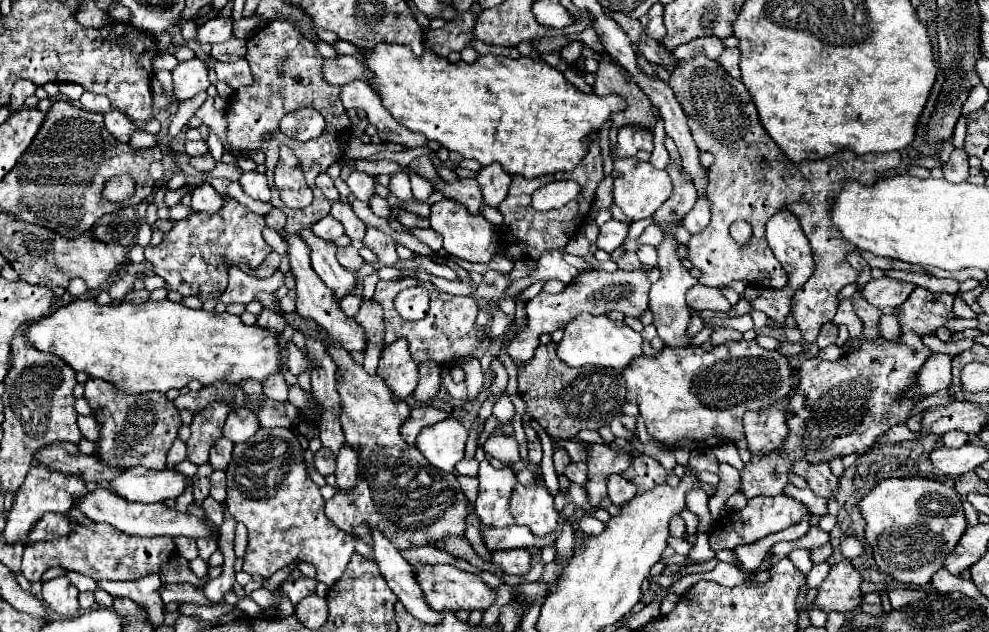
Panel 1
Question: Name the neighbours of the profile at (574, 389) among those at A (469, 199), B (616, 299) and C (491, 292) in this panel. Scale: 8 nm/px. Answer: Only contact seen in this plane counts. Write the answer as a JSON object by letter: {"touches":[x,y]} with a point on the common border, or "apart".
{"A":"apart","B":{"touches":[531,357]},"C":"apart"}

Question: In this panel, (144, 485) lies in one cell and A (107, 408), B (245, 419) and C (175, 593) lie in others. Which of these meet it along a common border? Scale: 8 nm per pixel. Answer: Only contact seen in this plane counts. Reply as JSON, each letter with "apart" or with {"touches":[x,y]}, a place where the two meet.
{"A":{"touches":[145,467]},"B":"apart","C":"apart"}

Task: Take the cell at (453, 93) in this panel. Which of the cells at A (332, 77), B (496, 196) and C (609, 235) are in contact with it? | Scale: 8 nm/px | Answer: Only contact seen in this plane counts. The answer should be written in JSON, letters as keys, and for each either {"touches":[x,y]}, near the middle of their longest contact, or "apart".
{"A":{"touches":[366,69]},"B":{"touches":[499,164]},"C":"apart"}

